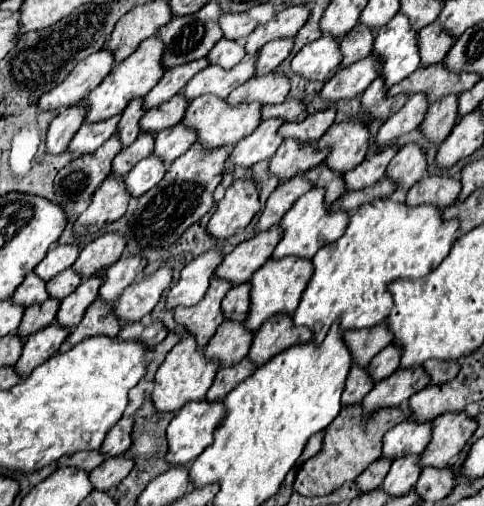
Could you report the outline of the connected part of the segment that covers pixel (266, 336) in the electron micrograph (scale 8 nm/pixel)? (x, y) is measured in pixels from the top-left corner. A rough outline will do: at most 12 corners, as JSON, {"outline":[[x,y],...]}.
{"outline":[[275,317],[255,333],[247,357],[261,367],[285,349],[309,343],[311,331]]}

